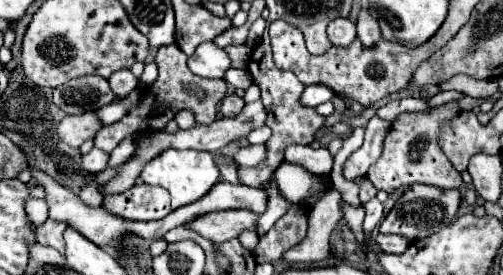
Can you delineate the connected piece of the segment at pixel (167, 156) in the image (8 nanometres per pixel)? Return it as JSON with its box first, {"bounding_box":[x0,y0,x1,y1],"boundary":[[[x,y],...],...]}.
{"bounding_box":[139,149,221,209],"boundary":[[[167,149],[167,151],[163,151],[157,155],[157,159],[151,159],[143,167],[139,177],[147,185],[159,185],[159,187],[167,189],[171,195],[171,207],[173,209],[197,201],[221,179],[219,169],[213,163],[213,155],[207,151],[195,151],[195,149],[183,149],[183,151]]]}

